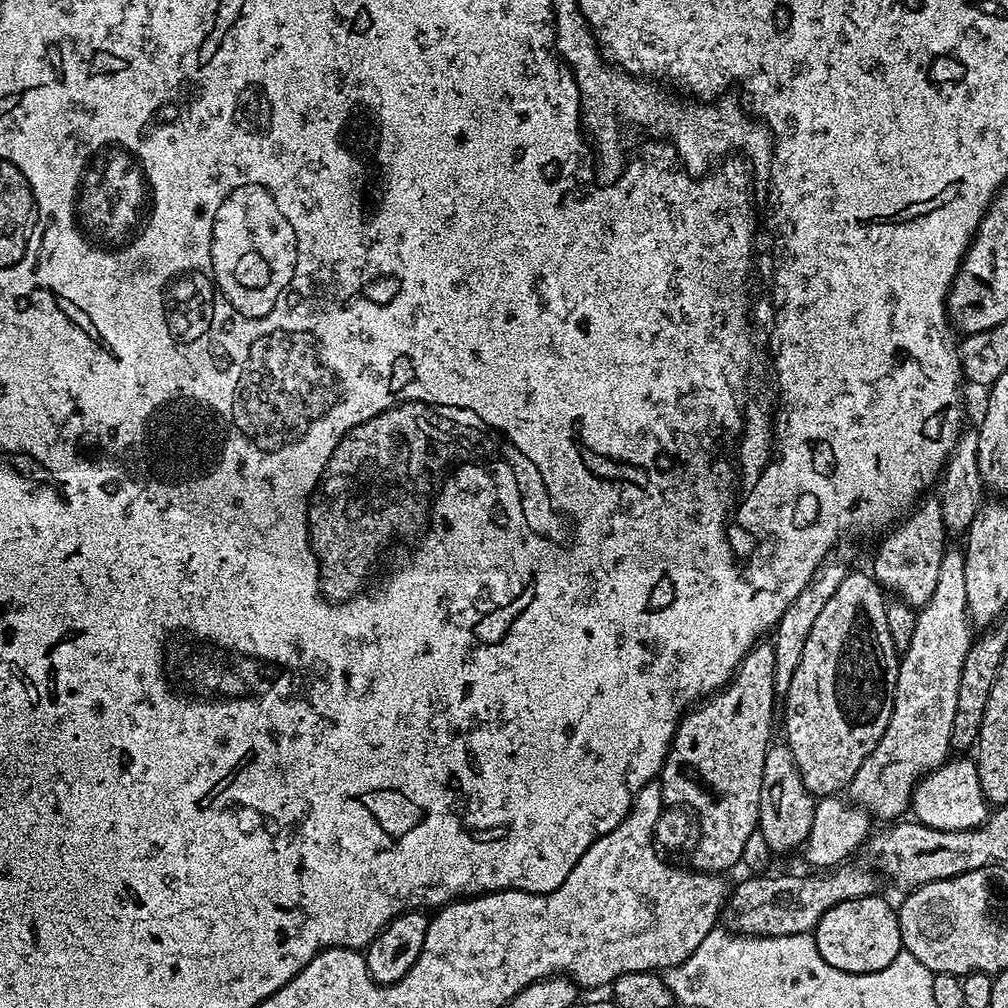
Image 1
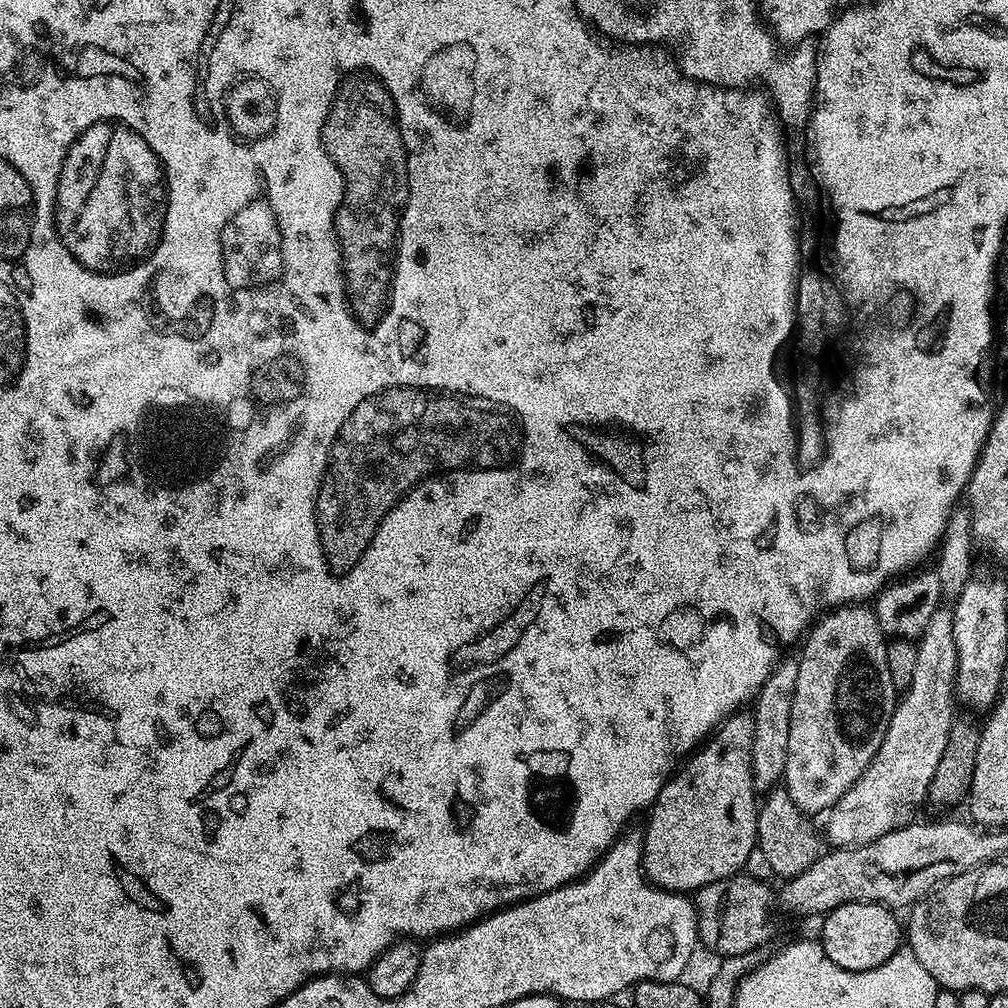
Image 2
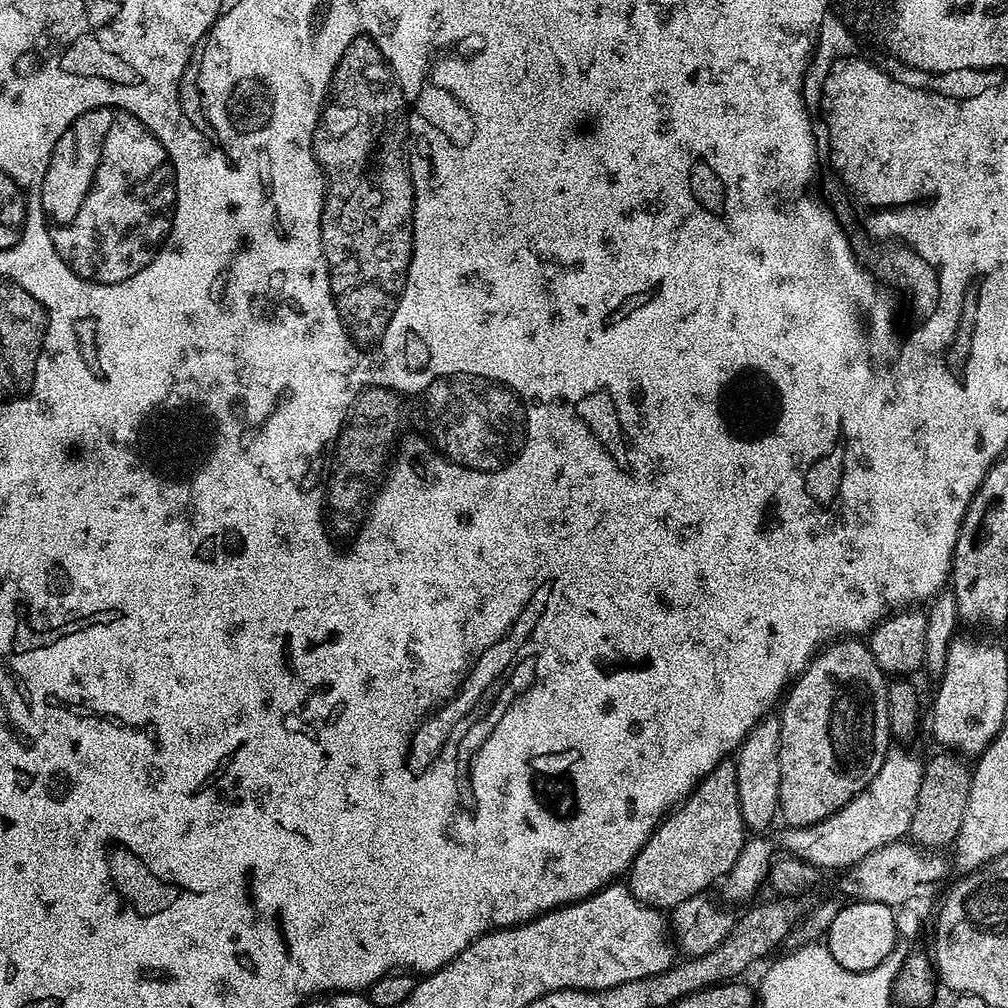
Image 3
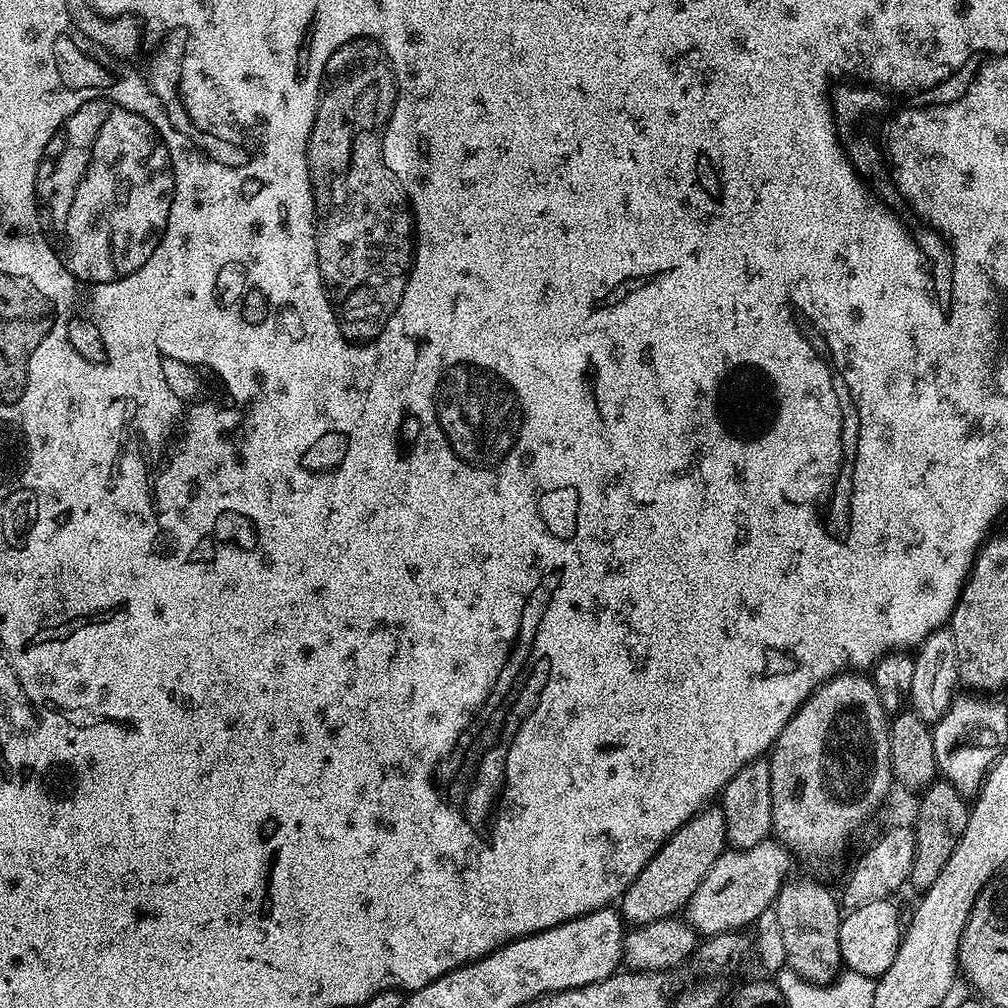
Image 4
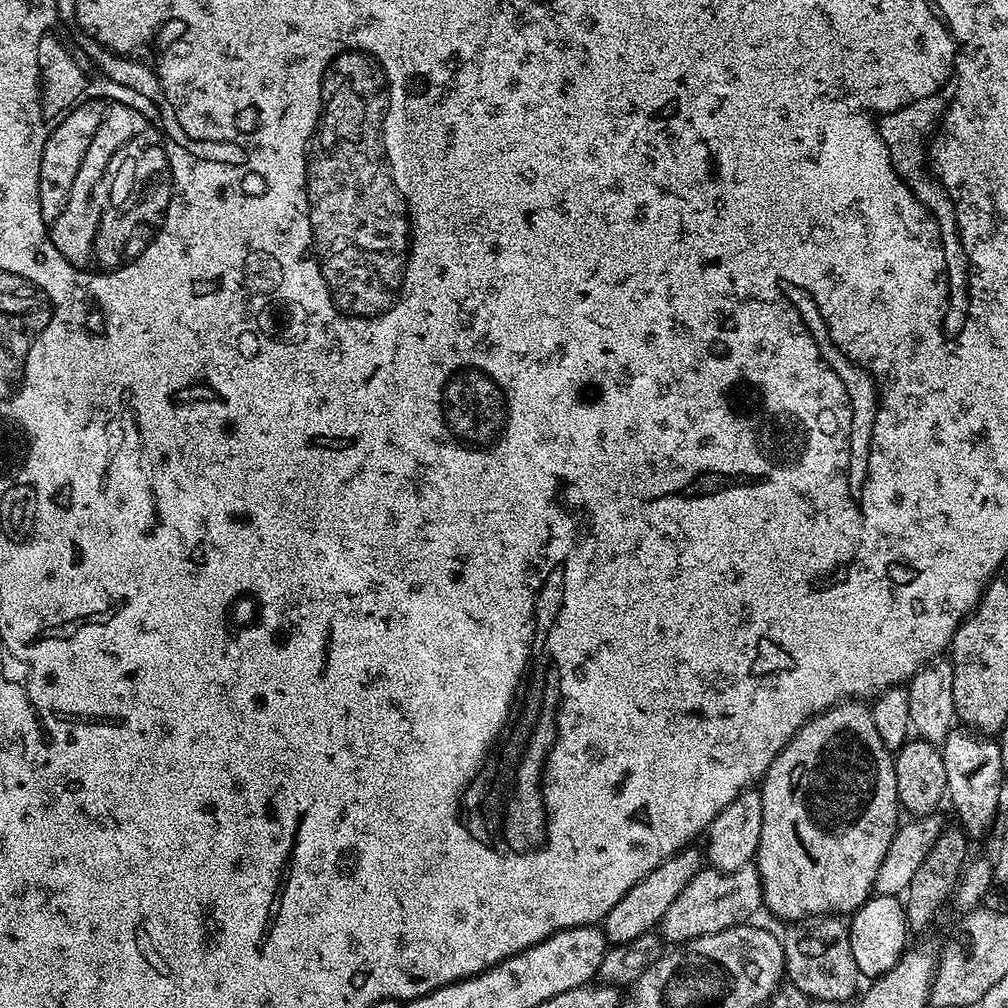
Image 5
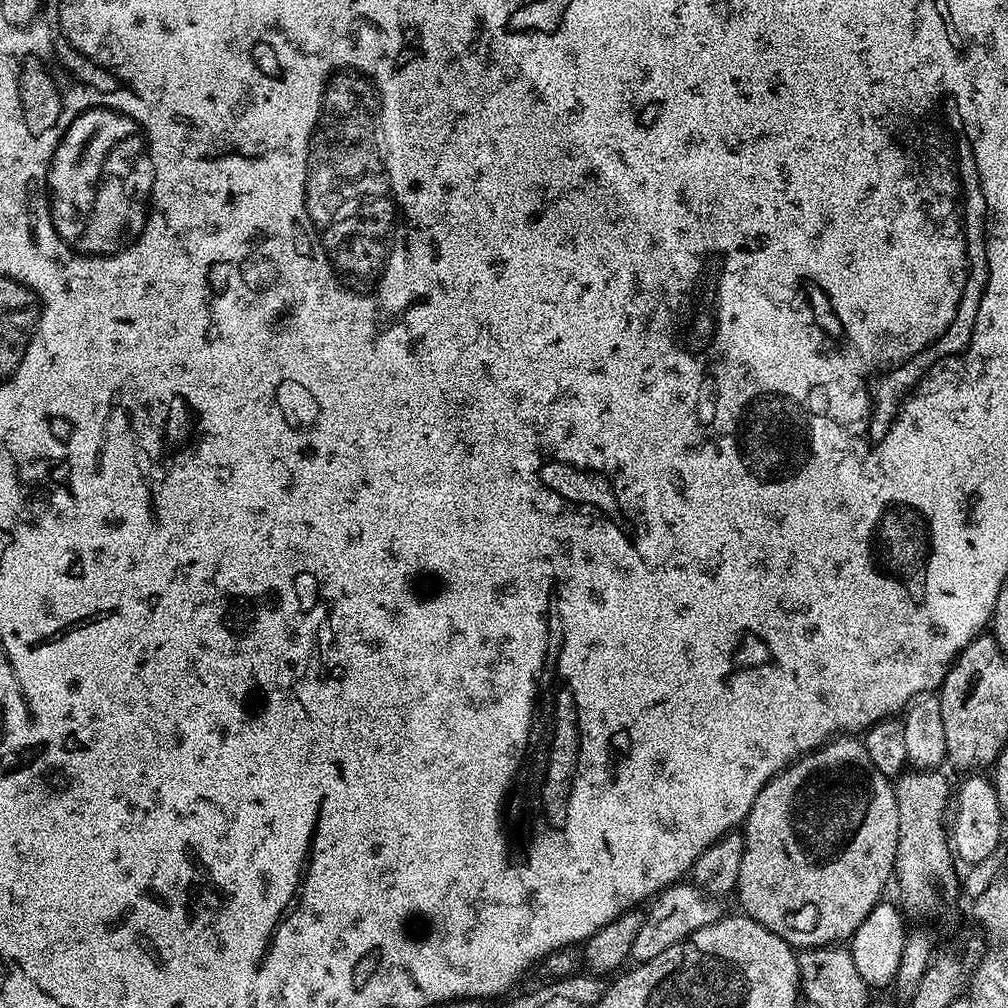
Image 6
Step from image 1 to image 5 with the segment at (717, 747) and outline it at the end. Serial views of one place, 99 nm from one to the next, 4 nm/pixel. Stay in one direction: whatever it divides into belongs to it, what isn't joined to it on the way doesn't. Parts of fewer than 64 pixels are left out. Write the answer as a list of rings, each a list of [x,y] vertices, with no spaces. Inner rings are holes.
[[[689,846],[669,860],[663,860],[658,867],[650,870],[650,874],[646,874],[646,878],[642,878],[642,882],[626,890],[626,894],[618,898],[618,906],[614,906],[614,910],[610,910],[610,914],[606,914],[602,921],[602,931],[609,945],[634,942],[634,938],[642,938],[642,934],[653,931],[666,914],[666,910],[670,910],[674,898],[678,898],[678,894],[686,890],[690,878],[700,873],[701,867],[701,849],[699,852],[696,846]]]

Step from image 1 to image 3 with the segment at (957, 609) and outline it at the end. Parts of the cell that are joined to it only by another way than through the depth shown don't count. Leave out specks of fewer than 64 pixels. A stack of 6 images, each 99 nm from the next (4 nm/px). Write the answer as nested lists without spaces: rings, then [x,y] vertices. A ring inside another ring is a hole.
[[[889,747],[882,770],[844,808],[839,808],[822,822],[803,826],[788,826],[780,836],[785,853],[810,862],[817,870],[840,868],[847,870],[862,862],[874,850],[903,841],[911,830],[911,819],[918,803],[925,761],[904,748]]]

